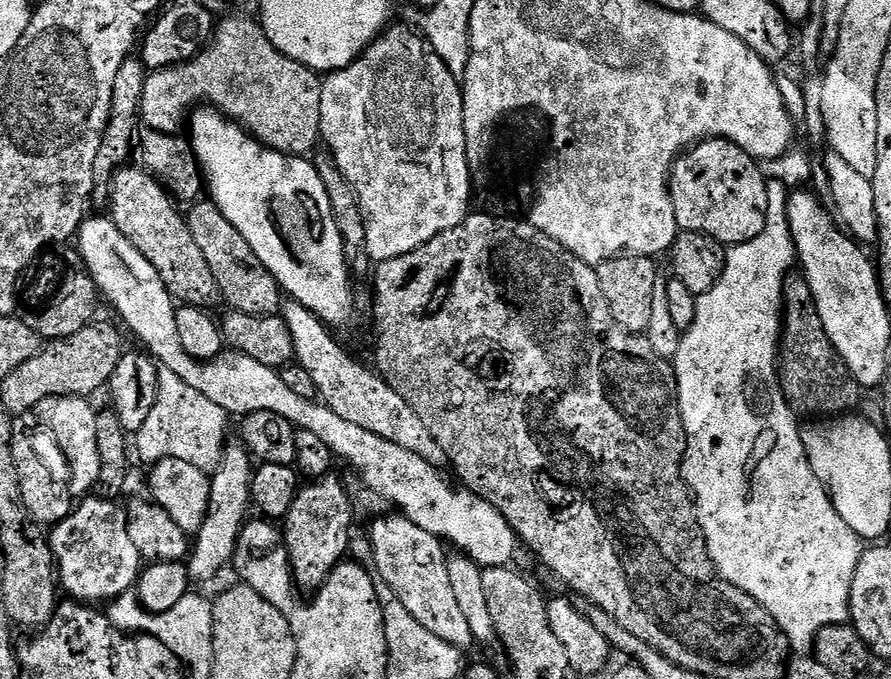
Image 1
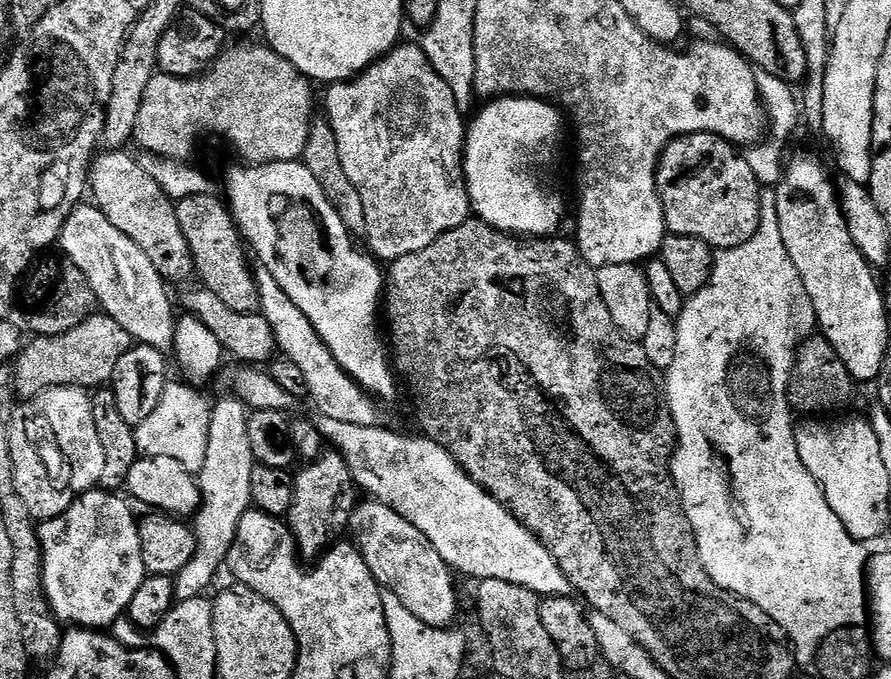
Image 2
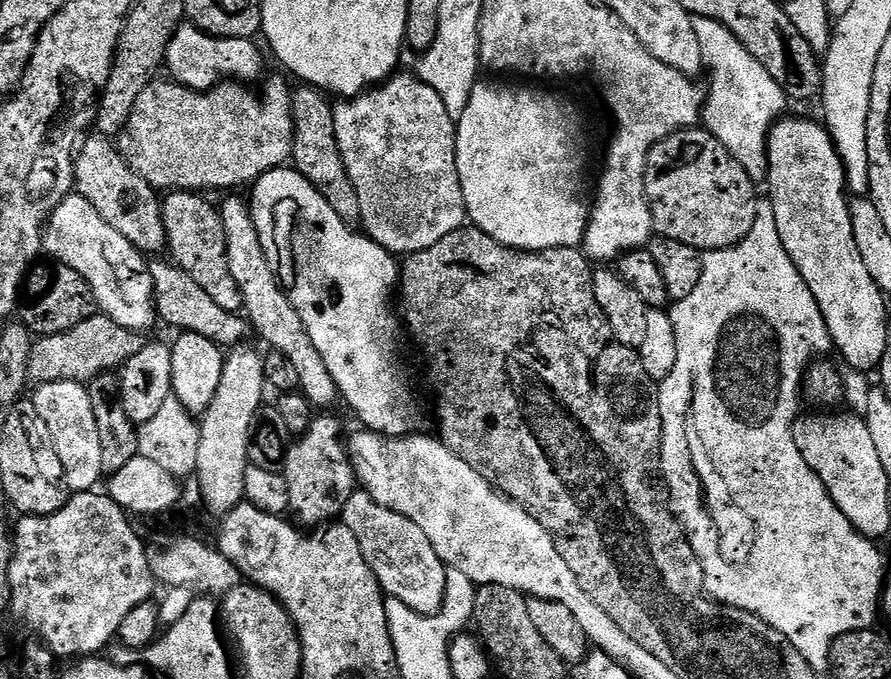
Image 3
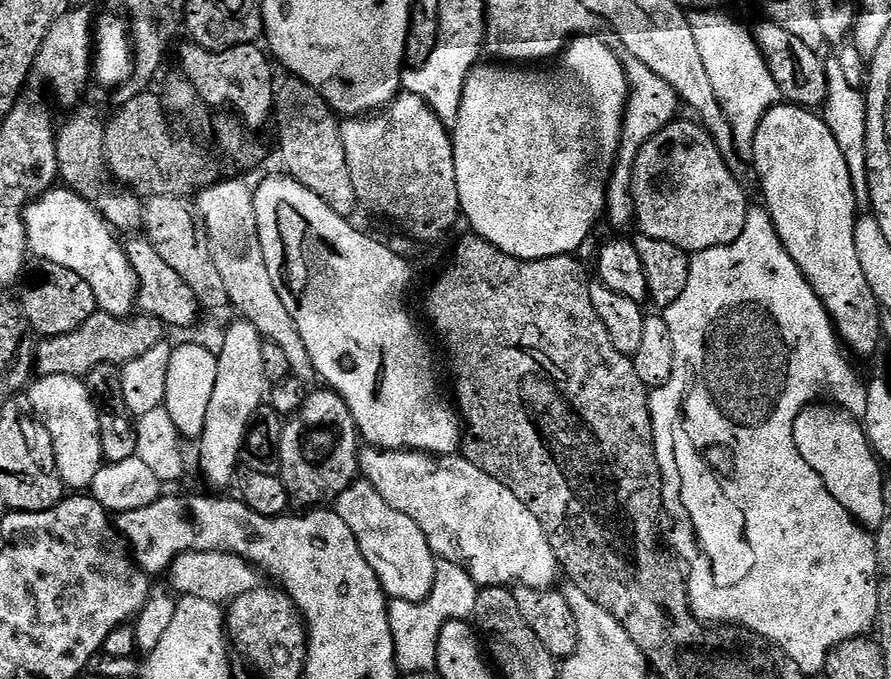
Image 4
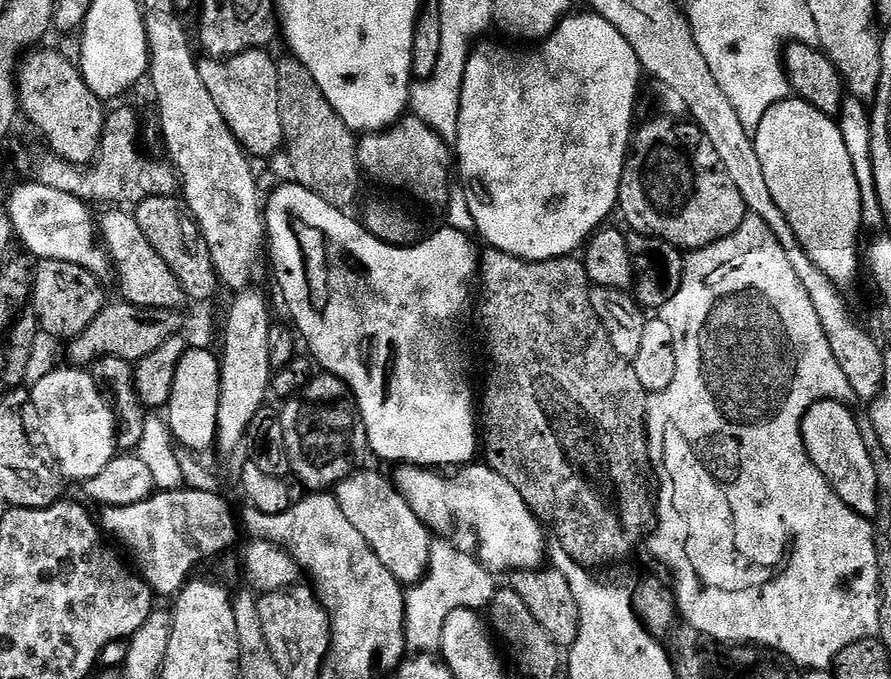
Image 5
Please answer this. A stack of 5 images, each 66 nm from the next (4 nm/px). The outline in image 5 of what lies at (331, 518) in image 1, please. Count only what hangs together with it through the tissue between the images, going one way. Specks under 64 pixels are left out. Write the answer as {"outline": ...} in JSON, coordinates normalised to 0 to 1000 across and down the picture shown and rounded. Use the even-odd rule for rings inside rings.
{"outline":[[[366,546],[351,552],[331,583],[318,591],[314,614],[321,639],[327,700],[342,713],[347,726],[368,725],[395,700],[395,635],[402,630],[402,608],[395,577],[378,554]]]}

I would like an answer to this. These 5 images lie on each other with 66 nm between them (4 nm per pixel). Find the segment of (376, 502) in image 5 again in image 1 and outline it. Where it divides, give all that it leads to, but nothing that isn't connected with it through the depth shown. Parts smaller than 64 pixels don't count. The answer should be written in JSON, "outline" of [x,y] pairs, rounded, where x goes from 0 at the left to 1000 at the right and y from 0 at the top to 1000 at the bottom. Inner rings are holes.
{"outline":[[[448,757],[439,758],[431,760],[418,772],[418,825],[422,829],[421,847],[432,854],[433,862],[438,863],[456,898],[478,928],[483,928],[483,932],[517,957],[524,957],[527,951],[531,953],[532,944],[527,916],[523,916],[522,907],[519,906],[514,885],[510,881],[510,863],[505,863],[504,820],[498,819],[499,803],[493,789],[474,781],[474,775],[465,775],[465,769],[460,769],[456,761]]]}

